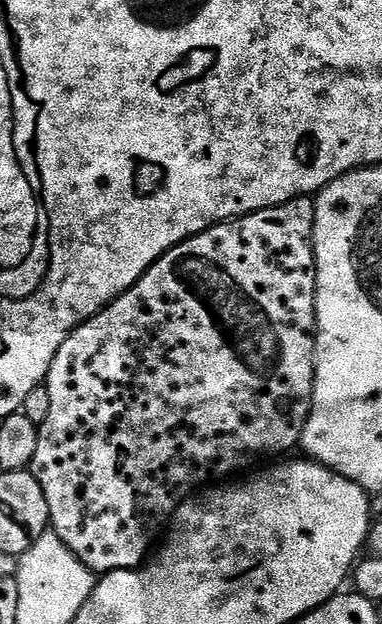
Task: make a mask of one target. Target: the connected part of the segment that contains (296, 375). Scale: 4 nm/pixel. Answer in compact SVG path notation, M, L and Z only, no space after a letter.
M297 197L293 201L288 201L286 205L276 205L258 213L249 213L246 217L238 217L231 221L223 221L219 225L212 225L210 229L205 229L199 235L189 237L183 244L175 246L174 249L167 250L127 292L121 293L111 304L105 306L104 309L100 309L90 321L84 321L79 328L73 330L73 334L63 343L63 347L59 347L59 351L49 368L49 376L43 382L51 395L51 412L48 413L47 419L43 419L43 423L39 426L39 444L35 451L35 459L31 459L29 464L28 472L33 474L33 478L37 480L39 487L43 487L43 495L47 499L51 532L59 535L59 539L75 554L79 559L79 563L86 565L94 575L114 573L120 569L136 570L150 556L159 534L168 526L173 513L181 506L181 502L198 487L208 486L214 479L232 478L237 475L232 475L232 473L237 473L240 469L245 469L248 465L263 460L264 457L277 457L280 453L287 452L288 449L294 448L296 450L300 446L309 412L313 410L313 380L315 379L315 367L317 366L317 260L313 257L312 242L314 223L314 202L309 197Z

